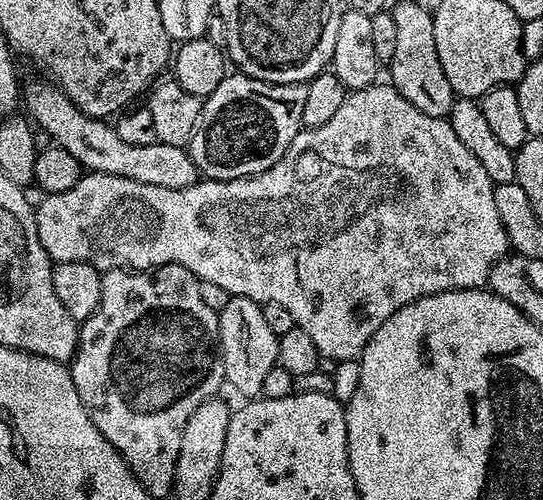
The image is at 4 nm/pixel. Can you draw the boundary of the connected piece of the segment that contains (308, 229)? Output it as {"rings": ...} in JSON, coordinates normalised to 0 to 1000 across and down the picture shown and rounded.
{"rings":[[[692,168],[669,180],[645,182],[628,216],[621,216],[619,228],[599,248],[552,258],[540,288],[532,288],[525,312],[517,312],[503,336],[488,336],[488,344],[413,364],[368,360],[348,376],[331,380],[289,376],[282,368],[260,368],[252,360],[206,348],[160,344],[122,384],[85,390],[77,398],[81,404],[64,420],[64,446],[76,496],[83,496],[96,526],[155,524],[186,544],[271,544],[284,534],[324,524],[348,536],[348,544],[376,564],[407,568],[407,576],[414,576],[431,594],[462,596],[479,608],[519,608],[540,632],[543,650],[569,664],[576,688],[584,688],[597,718],[654,720],[680,688],[687,664],[694,664],[694,656],[702,656],[702,648],[716,640],[724,624],[746,616],[746,608],[821,580],[871,580],[897,572],[897,554],[908,528],[915,528],[937,500],[930,448],[923,448],[923,424],[915,424],[912,374],[913,368],[906,364],[886,322],[849,284],[823,236],[783,232],[783,224],[761,216],[746,192],[731,186],[726,172]]]}

